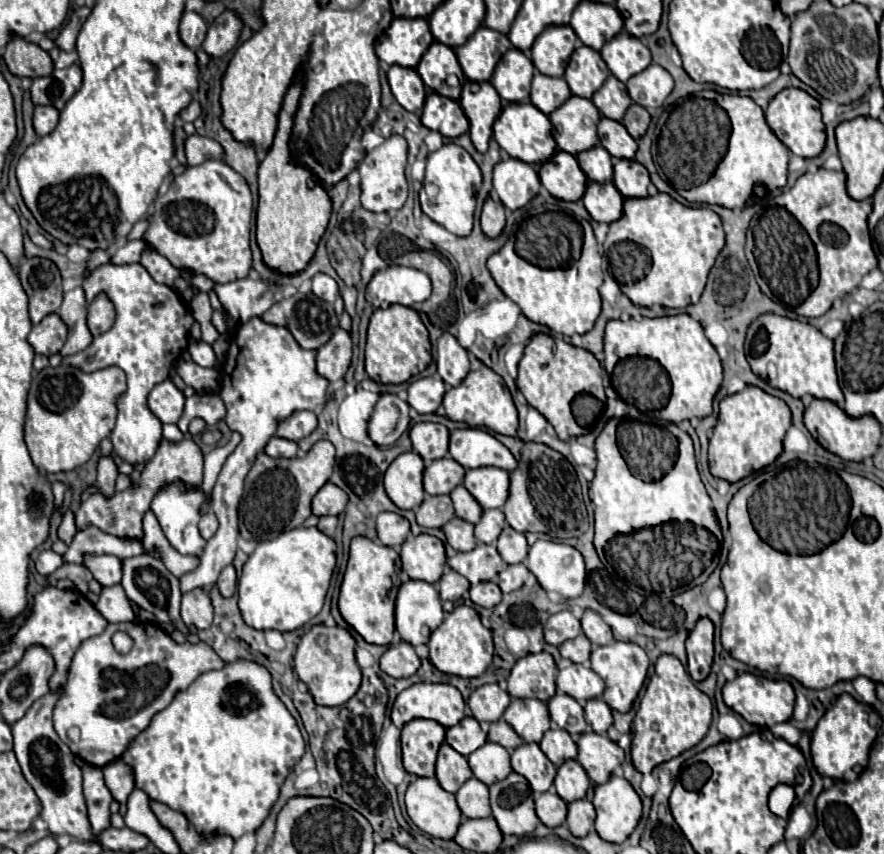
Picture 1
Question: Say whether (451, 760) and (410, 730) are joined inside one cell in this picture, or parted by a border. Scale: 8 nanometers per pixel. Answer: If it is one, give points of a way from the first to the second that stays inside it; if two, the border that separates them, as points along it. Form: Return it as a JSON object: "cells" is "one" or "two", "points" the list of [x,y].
{"cells":"two","points":[[435,777],[435,765],[437,762],[437,755],[439,749],[441,748],[441,745],[445,743]]}

